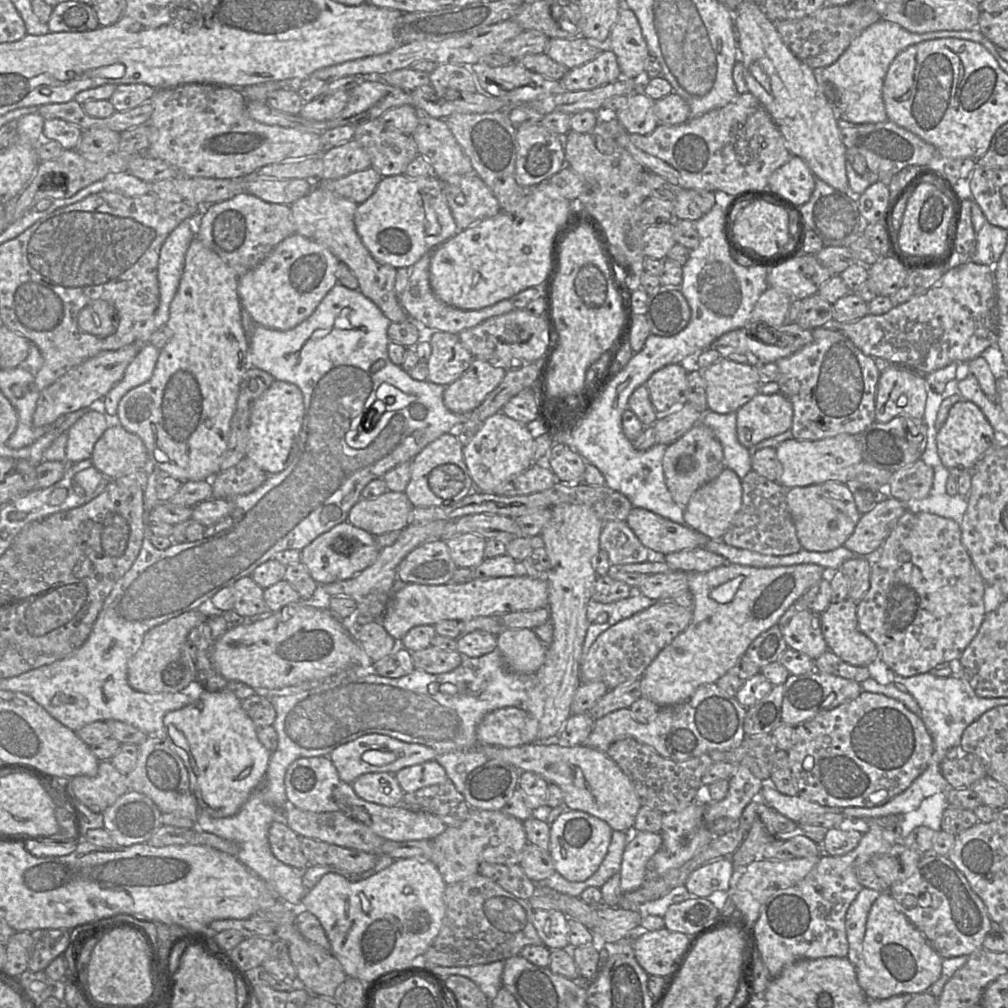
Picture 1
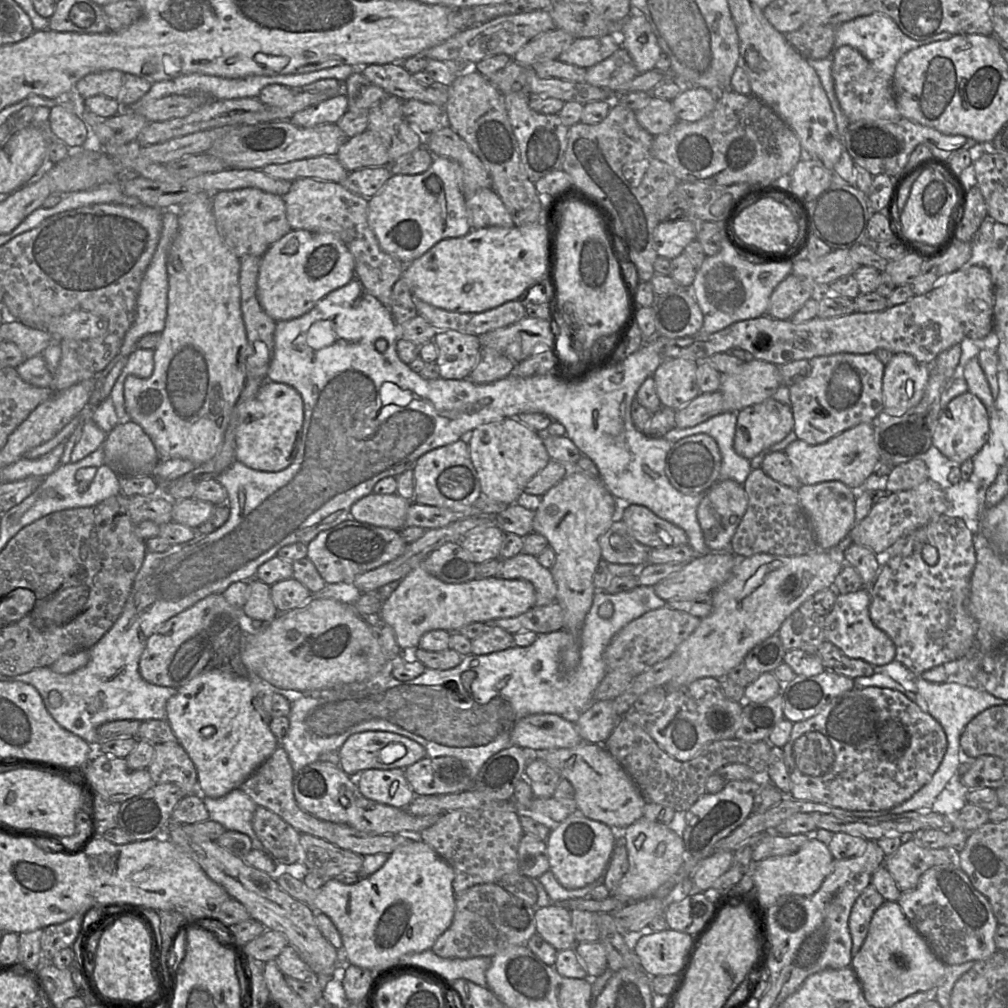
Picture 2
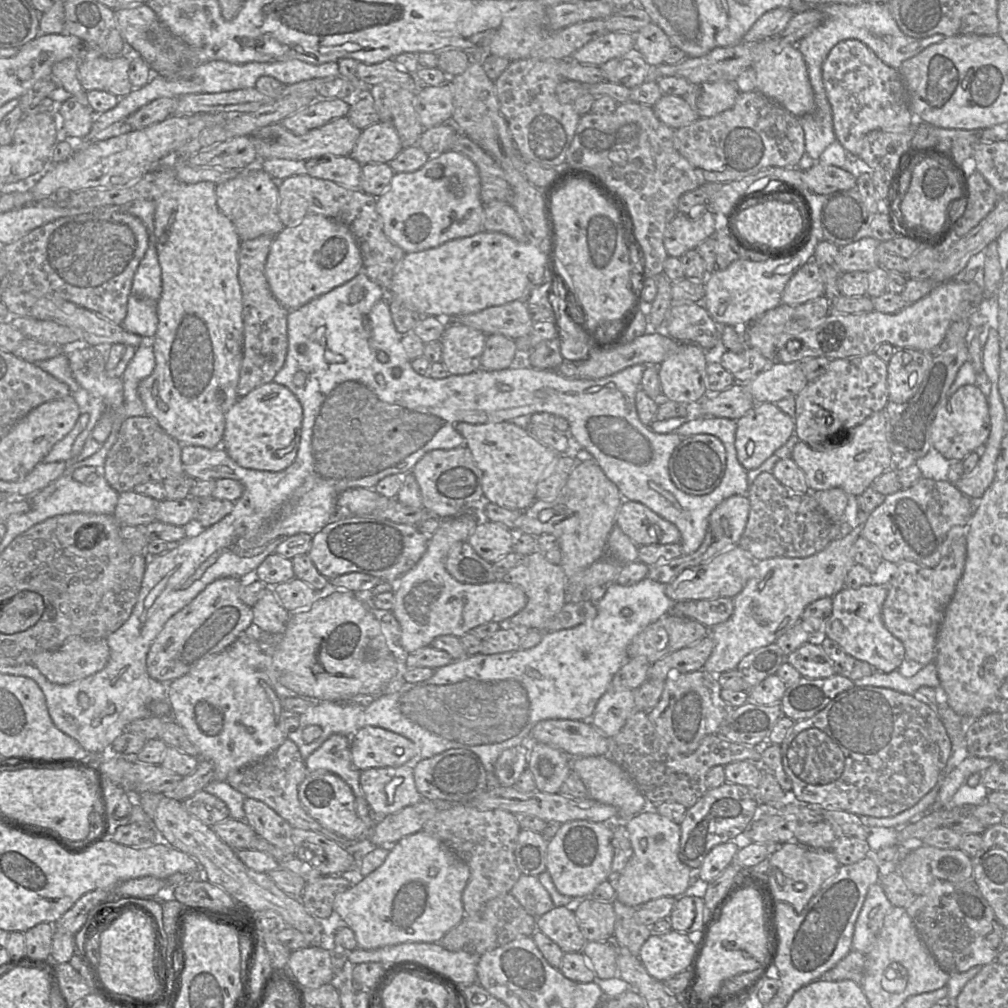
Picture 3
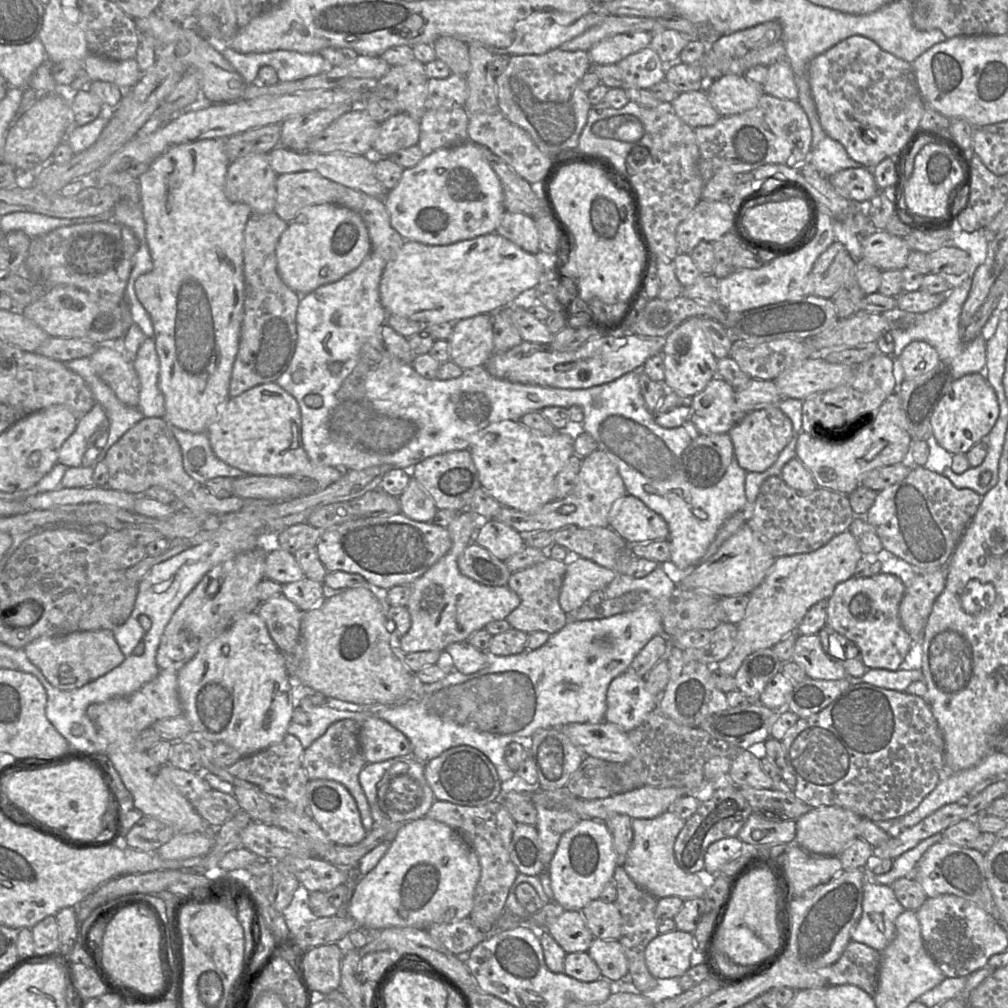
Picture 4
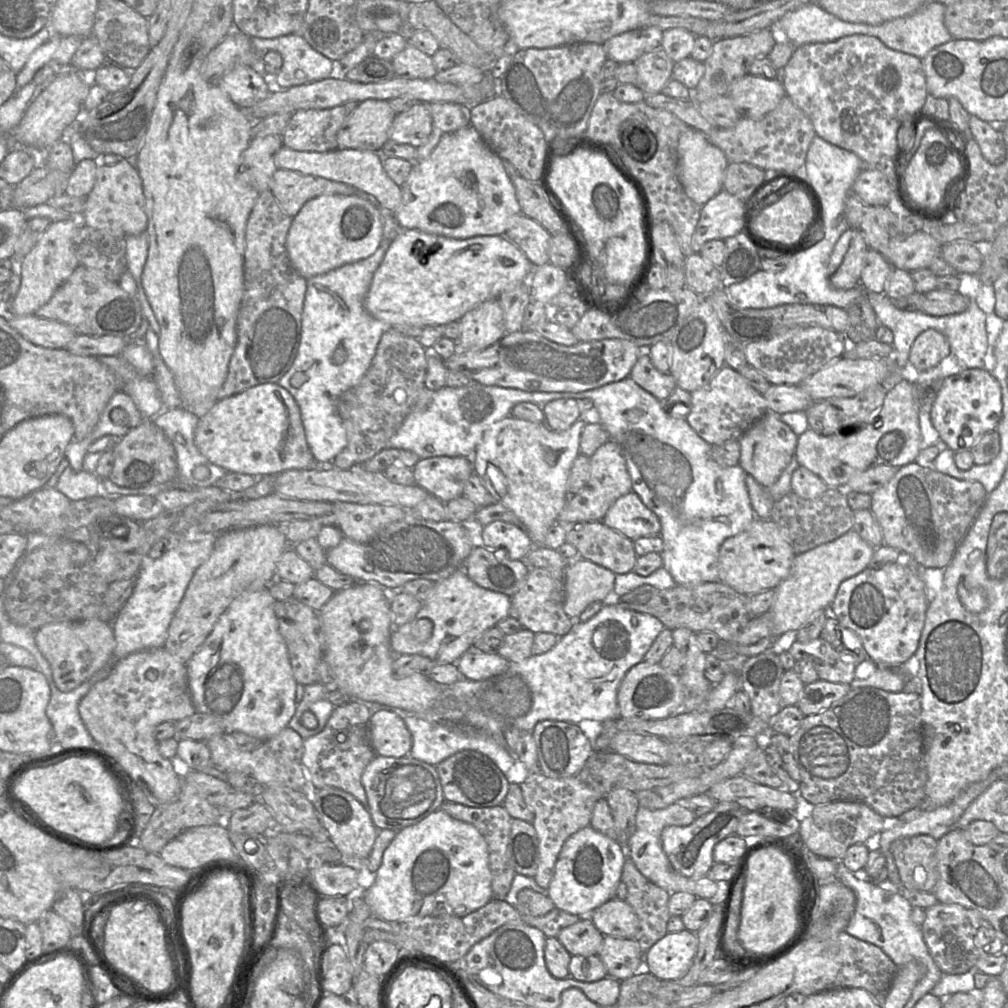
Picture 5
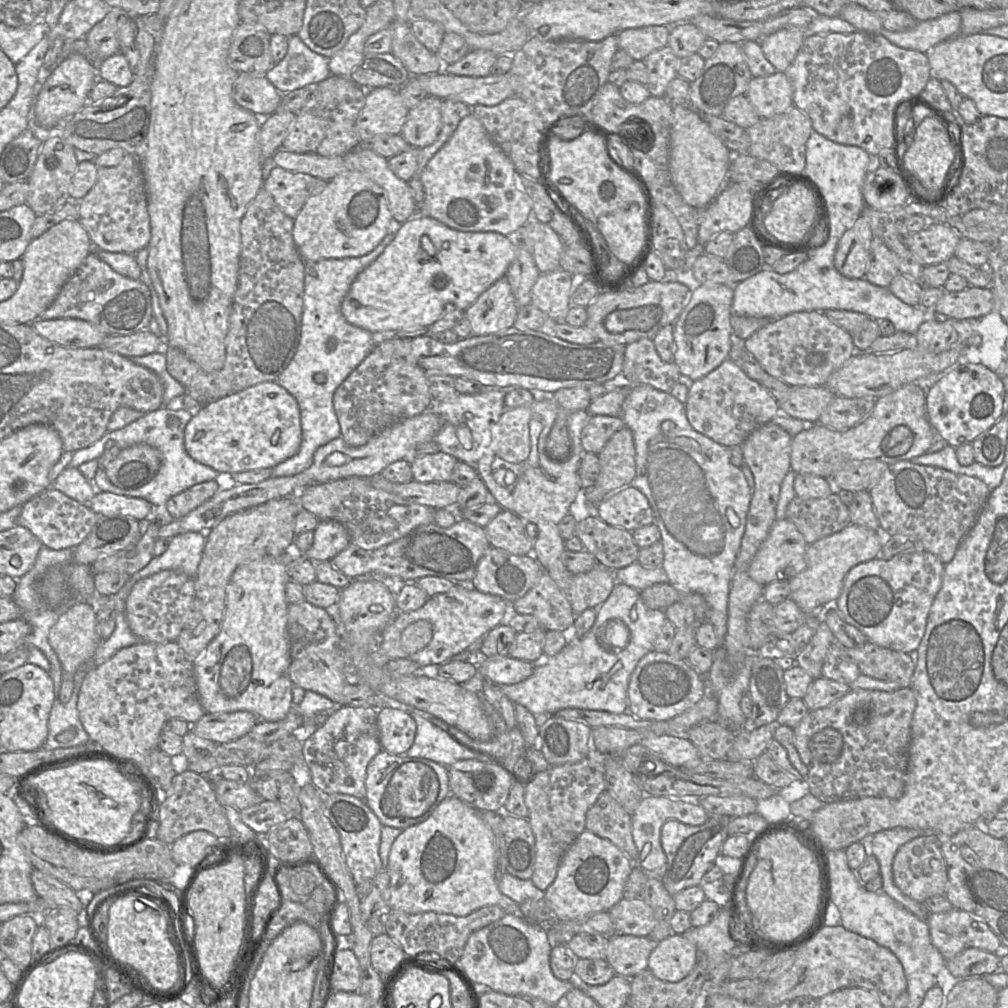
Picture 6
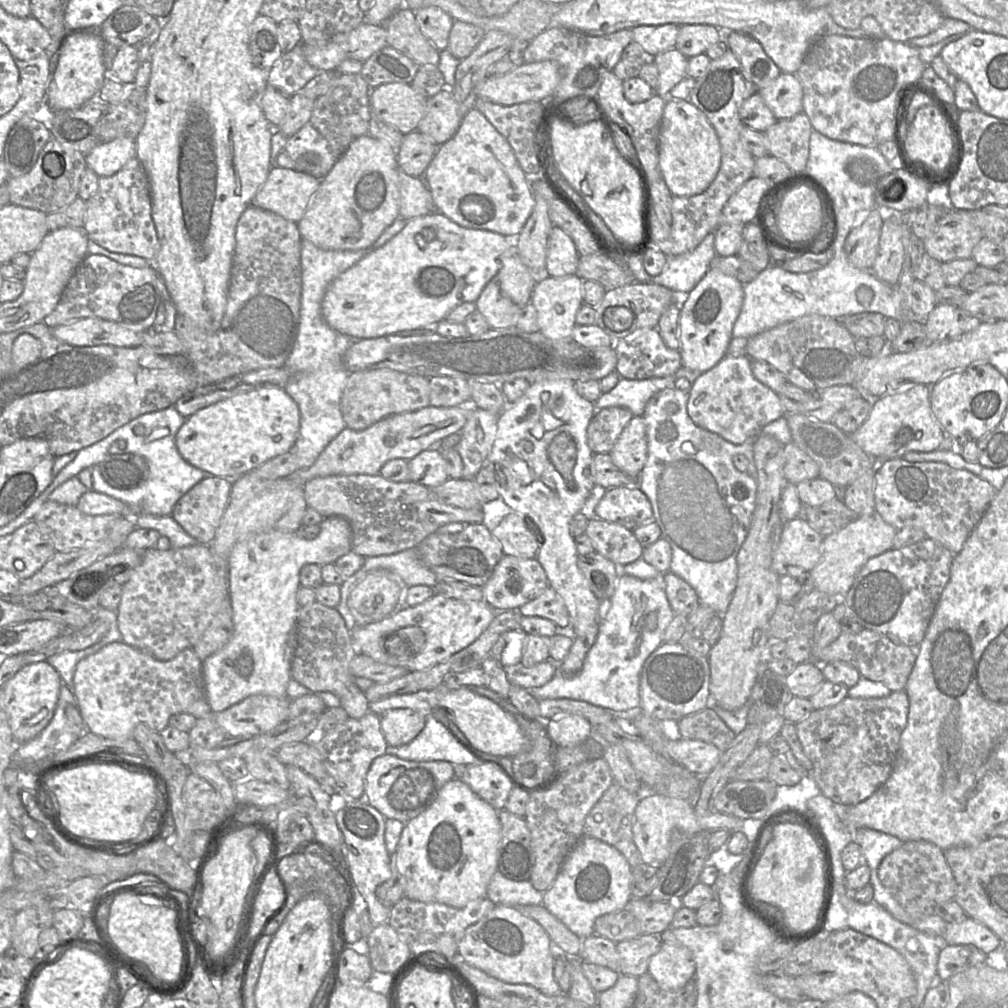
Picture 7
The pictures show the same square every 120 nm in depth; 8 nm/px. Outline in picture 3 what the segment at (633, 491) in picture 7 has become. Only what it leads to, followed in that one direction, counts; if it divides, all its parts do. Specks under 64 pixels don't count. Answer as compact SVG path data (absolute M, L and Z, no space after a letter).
M624 500L615 525L637 546L679 544L681 541L681 534L674 524L640 502Z

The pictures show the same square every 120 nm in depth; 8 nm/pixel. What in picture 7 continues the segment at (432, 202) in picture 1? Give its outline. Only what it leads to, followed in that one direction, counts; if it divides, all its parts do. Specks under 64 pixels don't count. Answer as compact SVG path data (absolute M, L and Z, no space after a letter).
M475 107L465 114L455 135L438 147L423 180L431 192L436 210L466 228L502 235L520 234L535 206L529 177L520 167L512 147Z

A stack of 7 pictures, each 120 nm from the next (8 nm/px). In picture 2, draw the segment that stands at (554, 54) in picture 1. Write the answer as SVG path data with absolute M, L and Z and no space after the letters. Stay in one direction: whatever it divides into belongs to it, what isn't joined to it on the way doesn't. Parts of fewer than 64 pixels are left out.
M615 35L575 39L557 60L587 69L611 56L621 47Z

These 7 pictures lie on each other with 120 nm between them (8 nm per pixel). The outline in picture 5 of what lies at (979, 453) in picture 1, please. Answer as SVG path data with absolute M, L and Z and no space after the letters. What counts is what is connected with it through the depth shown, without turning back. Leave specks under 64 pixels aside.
M984 368L962 369L943 380L930 418L940 438L952 451L969 450L984 434L995 430L1002 416L1001 387Z

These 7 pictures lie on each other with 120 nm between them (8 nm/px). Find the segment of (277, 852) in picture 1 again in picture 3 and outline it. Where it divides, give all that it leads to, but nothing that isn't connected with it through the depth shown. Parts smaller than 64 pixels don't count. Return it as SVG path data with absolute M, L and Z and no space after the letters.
M246 797L243 803L246 822L255 833L282 852L295 855L292 827L265 803Z

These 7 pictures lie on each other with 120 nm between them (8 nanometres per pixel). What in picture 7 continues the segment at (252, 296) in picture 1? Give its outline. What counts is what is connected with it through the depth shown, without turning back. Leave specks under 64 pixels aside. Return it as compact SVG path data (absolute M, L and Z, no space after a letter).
M369 134L351 142L321 180L300 221L302 239L325 250L359 250L371 246L399 216L397 151Z

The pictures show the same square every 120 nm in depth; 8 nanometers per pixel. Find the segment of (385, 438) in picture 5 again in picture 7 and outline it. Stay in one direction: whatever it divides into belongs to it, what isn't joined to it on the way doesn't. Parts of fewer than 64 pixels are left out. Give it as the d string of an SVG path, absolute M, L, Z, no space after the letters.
M387 368L350 373L340 401L346 427L356 431L364 430L388 416L413 412L427 406L430 406L430 386L427 377Z

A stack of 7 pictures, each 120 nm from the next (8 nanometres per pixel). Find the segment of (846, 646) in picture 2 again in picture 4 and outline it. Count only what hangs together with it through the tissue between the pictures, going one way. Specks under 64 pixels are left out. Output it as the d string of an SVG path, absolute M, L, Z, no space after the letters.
M878 573L872 577L851 577L839 583L827 599L826 625L853 642L863 664L869 669L896 671L911 649L913 640L899 617L899 605L905 585L892 574Z

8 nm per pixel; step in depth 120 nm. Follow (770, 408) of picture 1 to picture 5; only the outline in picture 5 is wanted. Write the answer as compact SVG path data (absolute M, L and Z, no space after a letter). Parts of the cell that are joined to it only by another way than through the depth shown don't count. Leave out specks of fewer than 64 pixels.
M768 411L740 438L739 466L763 488L769 488L779 478L795 454L798 436L779 415Z

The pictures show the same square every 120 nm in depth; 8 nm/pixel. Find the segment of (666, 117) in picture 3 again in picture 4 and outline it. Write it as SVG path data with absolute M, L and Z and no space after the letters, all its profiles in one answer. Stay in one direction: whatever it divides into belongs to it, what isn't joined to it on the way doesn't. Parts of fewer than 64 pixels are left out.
M703 89L682 92L670 104L673 112L692 128L714 125L721 118Z

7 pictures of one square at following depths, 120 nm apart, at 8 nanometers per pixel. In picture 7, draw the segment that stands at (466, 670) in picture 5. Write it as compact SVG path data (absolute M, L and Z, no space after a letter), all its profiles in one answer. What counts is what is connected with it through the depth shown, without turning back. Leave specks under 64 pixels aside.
M548 659L534 666L525 667L519 662L504 666L504 670L510 684L528 689L546 684L558 671L558 664Z

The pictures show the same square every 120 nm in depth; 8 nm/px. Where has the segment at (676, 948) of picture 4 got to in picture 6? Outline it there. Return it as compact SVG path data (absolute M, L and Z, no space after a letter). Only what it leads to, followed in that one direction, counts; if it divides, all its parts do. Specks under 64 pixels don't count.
M671 934L656 943L648 960L648 970L660 980L679 982L698 962L698 950L684 935Z

